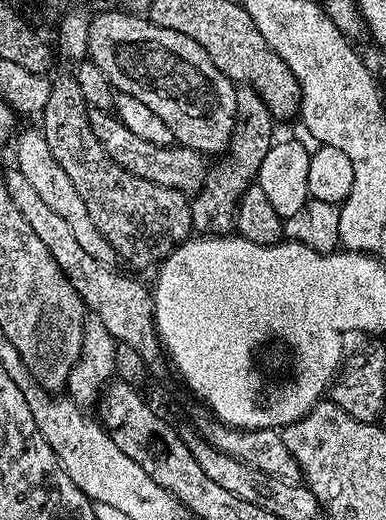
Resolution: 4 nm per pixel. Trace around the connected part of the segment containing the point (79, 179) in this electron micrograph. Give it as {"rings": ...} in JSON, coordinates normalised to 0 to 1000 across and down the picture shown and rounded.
{"rings":[[[163,113],[150,119],[145,137],[155,148],[130,150],[104,250],[114,256],[132,298],[192,350],[236,425],[277,458],[306,496],[350,513],[399,512],[492,458],[500,444],[492,385],[477,369],[350,340],[288,310],[233,244],[231,210],[197,150],[202,125],[202,115]]]}

